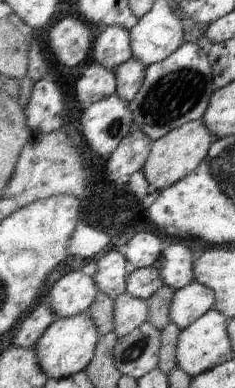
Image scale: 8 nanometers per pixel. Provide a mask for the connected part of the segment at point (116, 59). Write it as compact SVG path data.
M122 26L103 27L96 31L96 39L93 41L93 46L90 51L90 62L100 64L111 72L114 71L120 64L131 58L129 30Z

